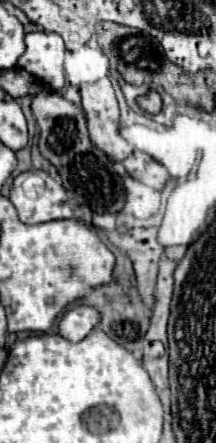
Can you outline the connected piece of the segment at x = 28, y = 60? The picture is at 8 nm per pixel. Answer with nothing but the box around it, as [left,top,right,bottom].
[18,32,66,90]

